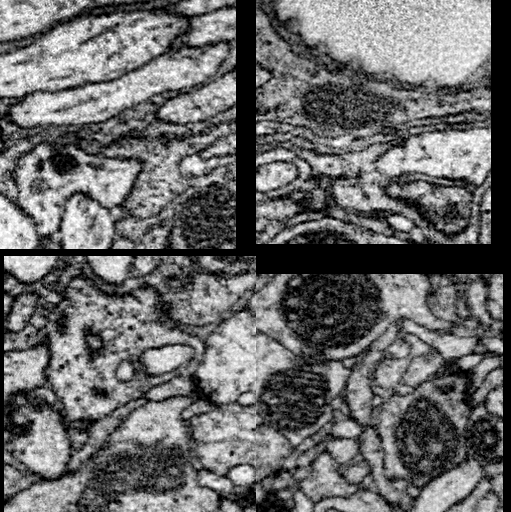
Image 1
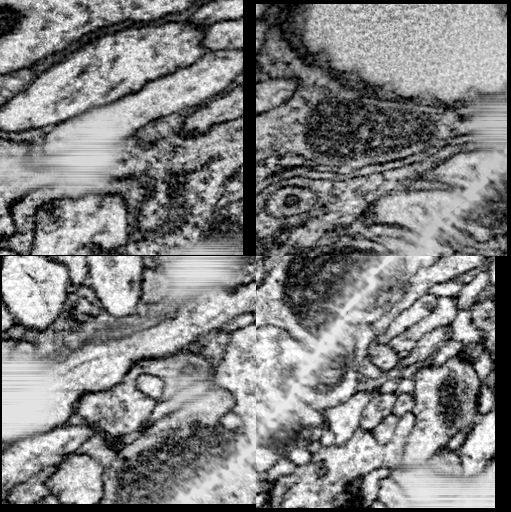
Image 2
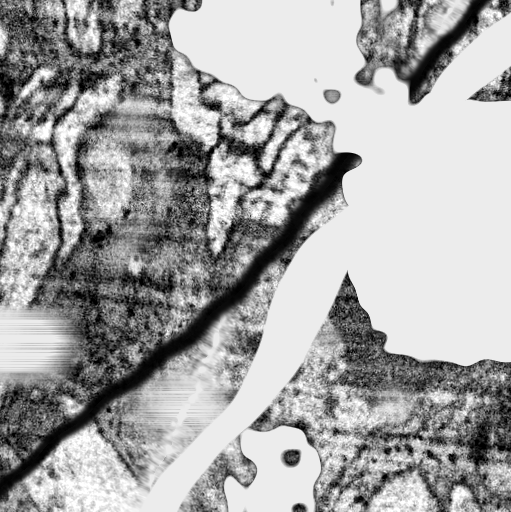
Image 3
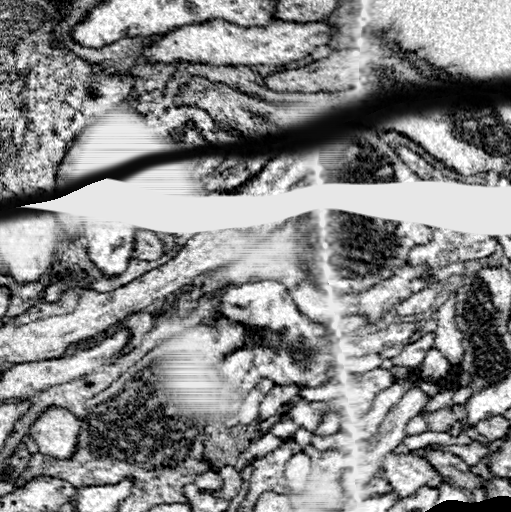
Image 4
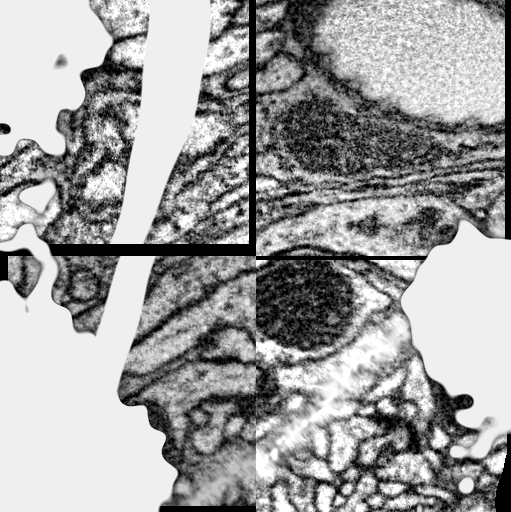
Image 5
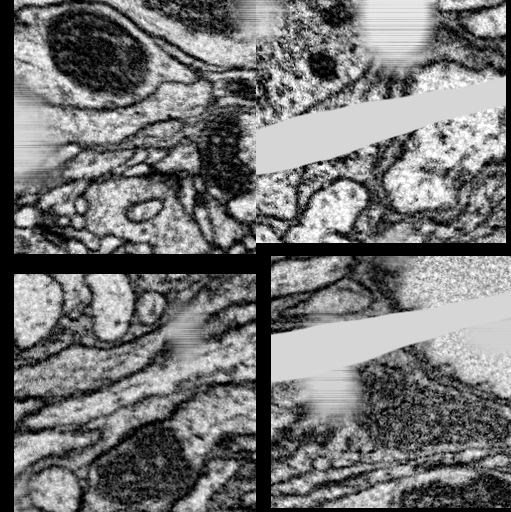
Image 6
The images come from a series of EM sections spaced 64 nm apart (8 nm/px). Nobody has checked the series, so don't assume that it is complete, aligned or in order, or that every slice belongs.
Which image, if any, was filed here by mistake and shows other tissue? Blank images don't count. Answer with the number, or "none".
3

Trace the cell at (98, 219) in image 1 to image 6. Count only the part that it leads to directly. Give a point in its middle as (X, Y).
(112, 308)

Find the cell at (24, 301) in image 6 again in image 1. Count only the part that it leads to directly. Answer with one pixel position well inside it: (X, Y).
(4, 239)

